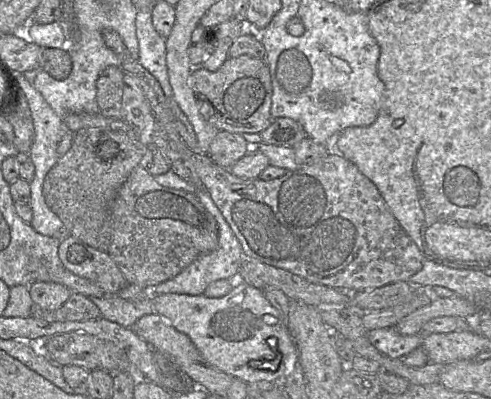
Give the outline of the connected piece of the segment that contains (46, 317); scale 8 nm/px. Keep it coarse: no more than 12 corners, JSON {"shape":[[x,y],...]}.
{"shape":[[72,292],[57,310],[32,304],[30,317],[53,323],[100,316],[89,297]]}

